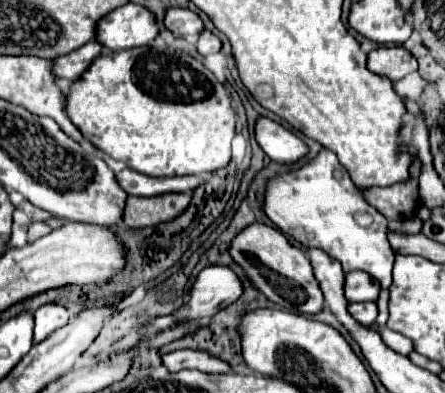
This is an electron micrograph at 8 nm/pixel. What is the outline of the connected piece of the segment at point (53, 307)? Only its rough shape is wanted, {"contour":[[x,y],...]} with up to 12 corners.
{"contour":[[58,302],[42,304],[34,314],[34,342],[70,322]]}

